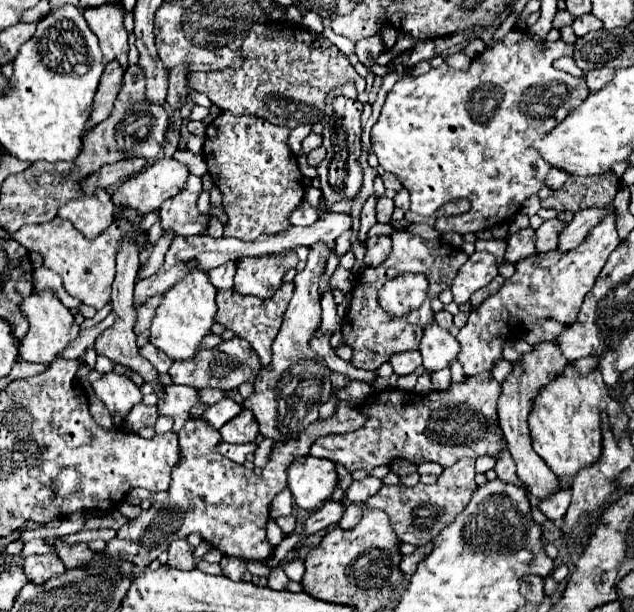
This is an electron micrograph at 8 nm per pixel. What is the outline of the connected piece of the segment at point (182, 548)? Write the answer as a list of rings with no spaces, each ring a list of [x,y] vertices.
[[[173,541],[173,545],[169,545],[167,551],[169,551],[169,559],[167,559],[169,567],[183,569],[183,571],[191,571],[195,567],[193,551],[187,541]]]

